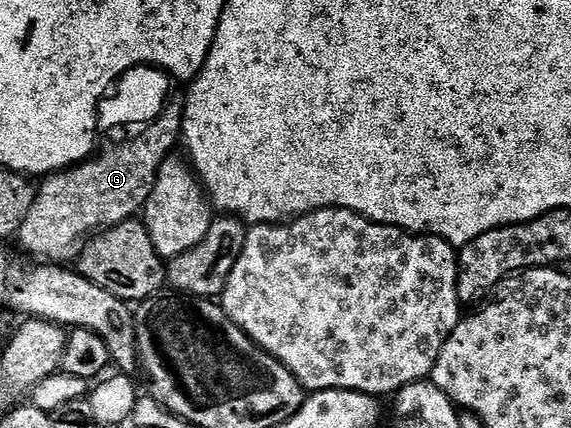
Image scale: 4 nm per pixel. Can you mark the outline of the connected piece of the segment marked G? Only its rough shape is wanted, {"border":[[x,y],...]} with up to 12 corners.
{"border":[[171,100],[138,141],[49,174],[21,252],[70,263],[137,218],[179,144]]}

